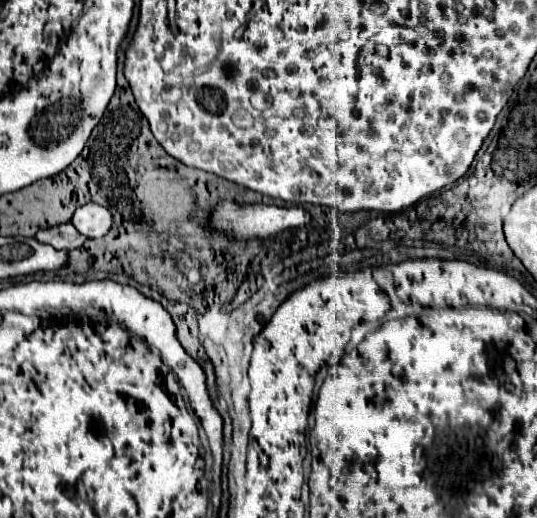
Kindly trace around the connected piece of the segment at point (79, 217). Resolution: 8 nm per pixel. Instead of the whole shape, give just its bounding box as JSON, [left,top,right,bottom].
[71,202,113,238]

